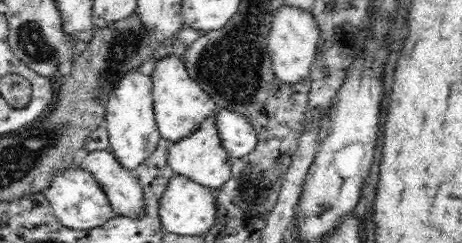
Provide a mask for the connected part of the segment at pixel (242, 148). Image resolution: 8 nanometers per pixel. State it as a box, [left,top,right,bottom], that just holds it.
[216,109,258,161]

